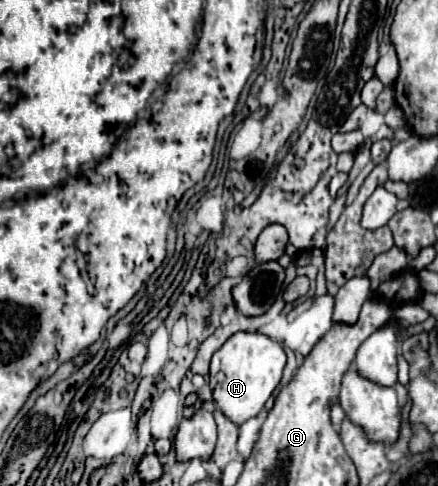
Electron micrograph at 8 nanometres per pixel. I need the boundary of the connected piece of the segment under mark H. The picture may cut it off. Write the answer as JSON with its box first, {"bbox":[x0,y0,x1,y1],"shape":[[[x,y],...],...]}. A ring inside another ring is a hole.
{"bbox":[210,332,286,426],"shape":[[[236,332],[234,336],[230,336],[224,342],[224,346],[212,356],[210,364],[210,390],[222,414],[238,426],[258,416],[264,402],[280,384],[284,366],[286,366],[286,352],[268,336],[258,332],[252,334]]]}

